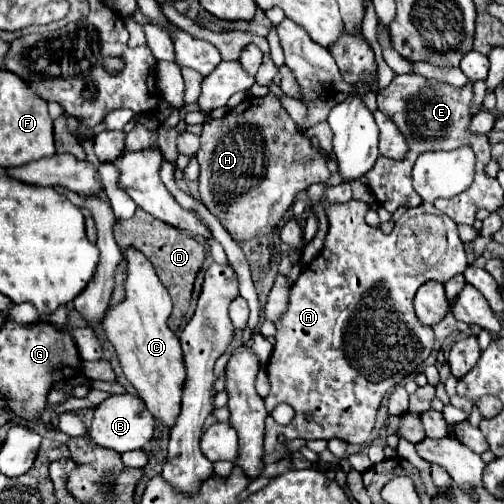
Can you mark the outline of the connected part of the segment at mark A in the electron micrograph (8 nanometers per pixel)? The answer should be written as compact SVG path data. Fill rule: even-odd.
M358 200L328 206L330 228L324 240L324 248L290 288L288 308L276 320L276 344L268 360L270 394L264 398L268 410L264 436L266 452L286 450L286 446L278 444L280 434L284 434L286 440L340 438L348 444L364 444L374 428L382 398L402 380L406 380L406 376L412 374L434 348L432 328L422 326L414 314L412 300L416 290L428 280L440 280L444 284L468 268L464 244L458 238L458 226L446 214L438 212L432 204L422 204L418 208L406 210L390 234L384 234L380 228L366 224L368 208L366 203ZM426 214L438 214L442 218L444 240L426 240ZM282 402L290 404L296 412L288 426L276 424L270 416L272 410ZM306 414L312 416L310 422L304 420Z

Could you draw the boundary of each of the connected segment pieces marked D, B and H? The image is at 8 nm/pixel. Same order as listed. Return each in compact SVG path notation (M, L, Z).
M136 208L134 216L128 218L128 220L118 220L114 224L114 238L120 246L120 250L124 252L128 246L140 250L154 266L160 282L166 286L168 294L172 296L172 302L174 308L172 308L172 314L168 318L168 326L170 330L178 330L186 318L186 312L188 312L188 306L190 306L190 296L192 296L192 284L194 284L194 278L196 278L196 272L202 268L204 260L206 260L206 248L200 240L194 240L192 234L184 232L184 230L178 230L174 226L168 226L164 222L160 222L158 218L152 218L148 212Z
M114 394L108 400L104 400L96 410L94 410L94 420L90 426L90 438L92 442L96 442L98 446L116 450L118 454L130 452L130 450L140 450L144 448L146 442L152 440L154 436L154 418L152 414L146 410L144 402L138 396L132 394Z
M266 94L264 98L248 96L224 118L206 122L202 126L200 150L196 152L196 160L200 164L202 202L214 216L218 216L218 220L234 240L250 240L254 236L272 232L282 220L284 212L292 206L298 192L306 190L310 184L326 182L326 178L330 176L320 150L312 146L310 138L304 138L304 134L286 114L274 94Z

